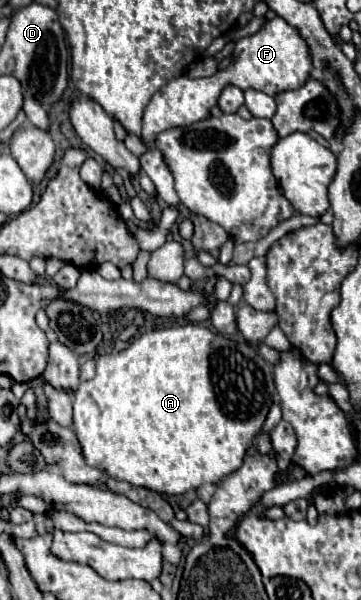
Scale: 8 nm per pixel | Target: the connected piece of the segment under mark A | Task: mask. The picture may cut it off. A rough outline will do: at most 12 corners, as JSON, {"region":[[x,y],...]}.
{"region":[[195,323],[97,357],[87,465],[181,495],[219,483],[273,365]]}

